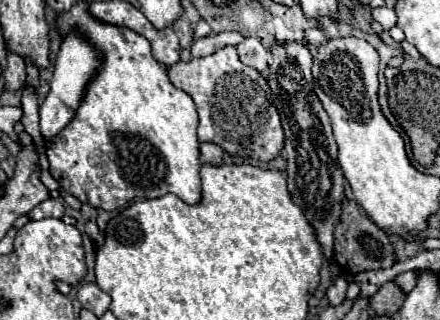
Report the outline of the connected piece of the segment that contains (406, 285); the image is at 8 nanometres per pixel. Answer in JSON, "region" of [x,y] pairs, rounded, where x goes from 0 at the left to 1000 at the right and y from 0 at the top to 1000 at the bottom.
{"region":[[[930,847],[930,853],[911,853],[898,866],[898,891],[925,922],[939,897],[943,897],[943,866],[952,847]]]}

